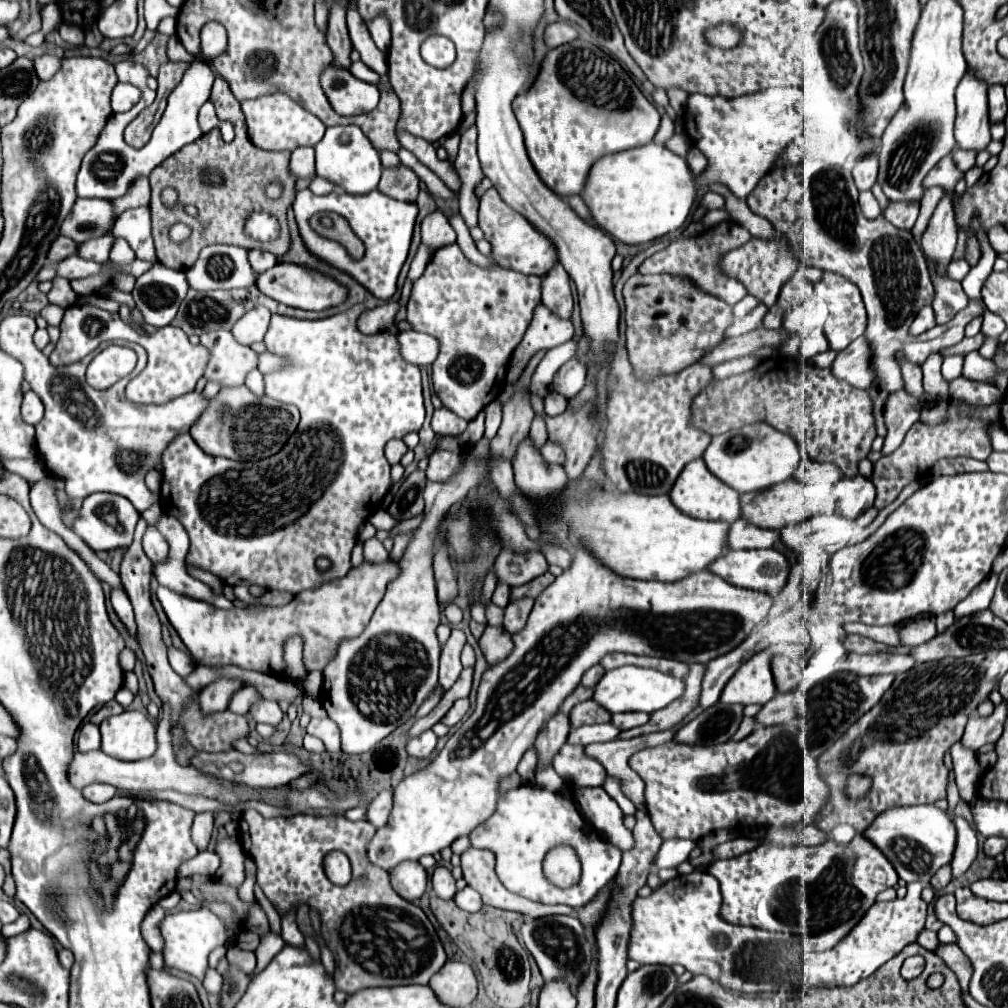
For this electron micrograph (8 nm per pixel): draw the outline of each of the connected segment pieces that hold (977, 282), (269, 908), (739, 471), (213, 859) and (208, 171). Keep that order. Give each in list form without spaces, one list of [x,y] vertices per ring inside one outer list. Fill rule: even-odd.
[[[972,217],[970,227],[972,227],[974,235],[976,235],[976,239],[980,243],[982,257],[970,269],[970,273],[966,275],[966,279],[962,281],[962,287],[964,287],[964,291],[966,291],[966,295],[970,297],[970,300],[982,301],[981,290],[986,281],[986,277],[992,273],[992,265],[996,261],[996,253],[994,253],[990,241],[988,241],[988,235],[986,235],[986,231],[984,231],[984,227],[982,227],[982,223],[980,223],[978,217]]]
[[[256,883],[254,886],[254,895],[257,899],[258,903],[265,911],[271,931],[274,933],[280,934],[281,933],[281,917],[278,915],[277,911],[273,907],[273,905],[268,901],[265,897],[264,893],[262,892],[260,886]]]
[[[756,423],[712,437],[710,445],[702,453],[702,459],[710,473],[724,481],[728,487],[738,493],[748,493],[790,479],[800,463],[800,453],[796,441],[790,435],[780,433],[770,425]]]
[[[202,851],[202,853],[198,853],[194,859],[186,861],[186,863],[180,867],[178,877],[214,875],[218,867],[220,867],[220,857],[218,857],[214,851]]]
[[[216,77],[210,101],[216,107],[218,119],[228,119],[234,123],[236,137],[232,143],[224,143],[220,137],[220,129],[214,127],[210,133],[202,135],[198,141],[186,145],[186,149],[180,149],[174,157],[168,157],[162,165],[154,169],[152,177],[152,201],[150,201],[150,215],[152,215],[152,237],[156,245],[156,257],[162,265],[170,269],[182,269],[186,271],[190,265],[194,265],[198,253],[202,247],[212,243],[228,243],[238,245],[244,249],[262,249],[270,251],[274,255],[284,255],[290,247],[288,237],[288,225],[286,225],[286,209],[294,201],[294,177],[288,171],[290,151],[262,151],[254,147],[246,133],[246,121],[244,113],[240,111],[238,99],[232,95],[228,83],[222,77]],[[270,183],[282,185],[280,199],[268,199],[266,187]],[[166,187],[176,189],[178,203],[174,207],[166,207],[162,203],[162,191]],[[194,205],[198,209],[196,217],[190,217],[184,207]],[[254,211],[270,213],[280,223],[280,235],[272,243],[248,243],[248,235],[244,233],[246,217]],[[176,223],[184,223],[192,227],[192,233],[182,243],[174,243],[170,239],[170,227]]]

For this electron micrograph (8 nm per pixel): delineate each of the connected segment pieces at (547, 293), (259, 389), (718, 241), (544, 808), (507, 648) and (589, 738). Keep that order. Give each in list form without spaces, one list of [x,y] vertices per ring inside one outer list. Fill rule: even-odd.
[[[560,263],[542,277],[542,303],[552,309],[556,315],[570,319],[572,315],[572,291],[570,291],[570,277]]]
[[[256,369],[246,377],[246,387],[254,393],[254,395],[264,395],[264,379],[262,373]]]
[[[727,220],[724,223],[718,223],[714,227],[710,227],[708,231],[702,231],[696,237],[690,239],[676,239],[672,241],[666,249],[654,253],[652,257],[648,257],[642,265],[640,265],[640,273],[648,275],[648,273],[670,273],[670,275],[688,275],[690,279],[694,279],[706,293],[724,299],[728,305],[738,303],[744,295],[746,295],[746,287],[740,281],[734,281],[734,277],[726,277],[722,273],[722,269],[718,269],[718,257],[722,257],[722,253],[728,253],[730,249],[736,249],[738,245],[744,245],[746,239],[750,239],[752,235],[748,233],[748,229],[744,229],[742,225]]]
[[[520,785],[498,799],[496,813],[470,833],[472,847],[492,849],[496,855],[496,873],[508,891],[518,893],[530,901],[562,903],[580,909],[618,873],[622,851],[606,841],[590,823],[586,825],[574,799],[560,793],[550,793],[536,785]],[[554,845],[570,845],[582,865],[578,883],[572,887],[554,887],[546,875],[542,861]]]
[[[486,627],[482,637],[478,639],[480,649],[488,661],[488,665],[494,665],[502,661],[512,651],[512,637],[502,627]]]
[[[602,723],[602,725],[584,725],[578,729],[570,731],[568,743],[572,745],[590,745],[590,743],[604,743],[604,741],[612,741],[618,737],[618,727],[610,725],[610,723]]]

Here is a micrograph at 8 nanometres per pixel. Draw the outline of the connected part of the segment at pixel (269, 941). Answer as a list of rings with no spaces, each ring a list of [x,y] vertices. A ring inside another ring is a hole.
[[[268,933],[262,941],[260,941],[260,945],[258,945],[258,949],[256,949],[256,957],[258,957],[258,967],[255,968],[253,974],[250,975],[254,977],[260,973],[260,969],[264,969],[266,965],[268,965],[268,961],[284,947],[286,943],[278,937],[278,935],[274,935],[274,933]]]

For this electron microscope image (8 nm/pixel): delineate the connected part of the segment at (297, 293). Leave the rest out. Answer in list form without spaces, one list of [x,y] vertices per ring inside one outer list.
[[[278,263],[274,269],[268,269],[266,273],[256,275],[256,287],[270,299],[284,303],[288,307],[300,307],[300,309],[312,309],[312,311],[322,311],[334,305],[340,305],[346,301],[348,291],[338,285],[334,279],[328,279],[312,269],[292,265],[292,263]]]

